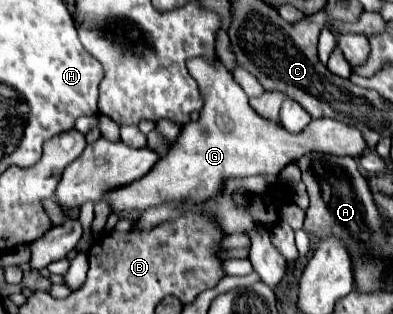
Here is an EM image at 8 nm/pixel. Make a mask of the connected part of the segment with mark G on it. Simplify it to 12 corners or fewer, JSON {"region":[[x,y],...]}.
{"region":[[190,59],[204,107],[112,213],[216,199],[306,153],[360,157],[360,131],[260,117],[218,59]]}

